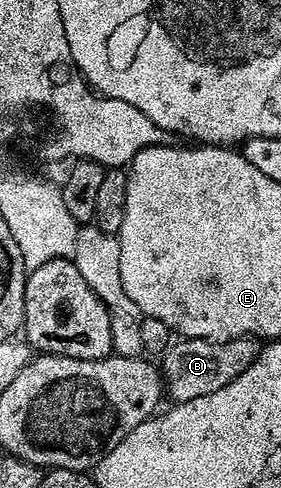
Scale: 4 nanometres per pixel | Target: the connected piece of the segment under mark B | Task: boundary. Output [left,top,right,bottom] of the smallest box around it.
[162,338,262,403]

